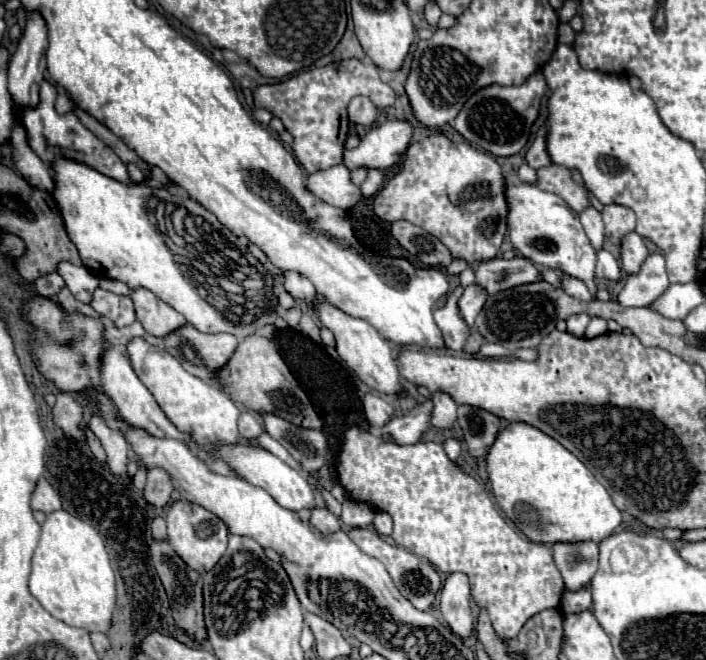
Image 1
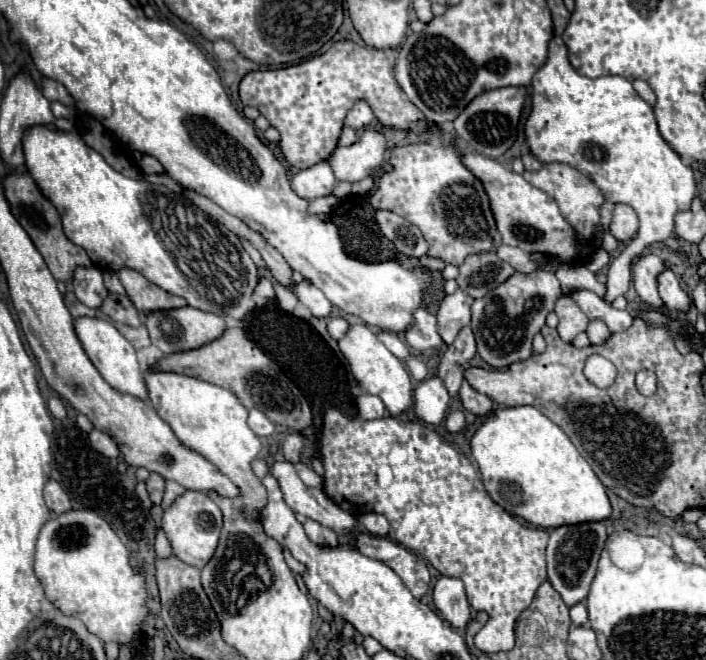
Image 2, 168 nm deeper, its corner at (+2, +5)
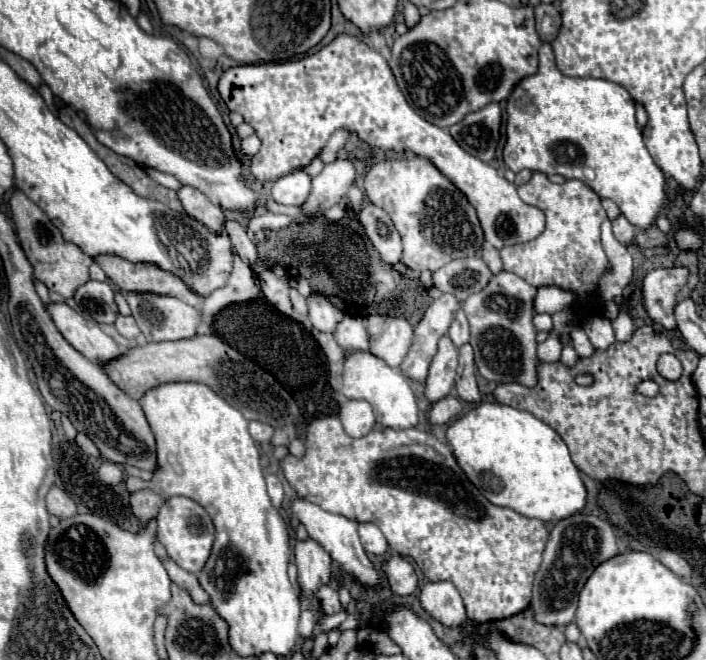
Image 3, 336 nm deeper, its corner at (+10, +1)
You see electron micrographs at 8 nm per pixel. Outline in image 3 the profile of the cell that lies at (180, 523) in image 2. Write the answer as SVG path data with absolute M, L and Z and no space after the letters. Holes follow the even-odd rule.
M169 497L157 515L157 539L167 549L169 557L189 573L199 573L213 547L213 523L207 511L189 497Z

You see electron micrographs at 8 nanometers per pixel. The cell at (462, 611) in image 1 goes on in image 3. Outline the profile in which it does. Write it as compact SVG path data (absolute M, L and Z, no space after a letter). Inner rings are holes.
M451 581L425 583L419 599L423 609L445 627L459 627L467 621L463 599Z

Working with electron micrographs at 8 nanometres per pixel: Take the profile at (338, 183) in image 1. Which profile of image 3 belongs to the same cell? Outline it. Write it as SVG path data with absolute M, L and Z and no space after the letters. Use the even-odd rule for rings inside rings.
M293 171L289 175L283 175L273 183L271 195L281 205L301 205L311 191L311 177L305 171Z

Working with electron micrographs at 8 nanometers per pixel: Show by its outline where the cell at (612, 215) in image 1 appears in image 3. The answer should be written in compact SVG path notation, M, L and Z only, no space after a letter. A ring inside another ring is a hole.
M621 215L621 217L617 217L613 221L613 235L617 237L619 243L629 245L633 241L633 237L635 237L635 227Z

